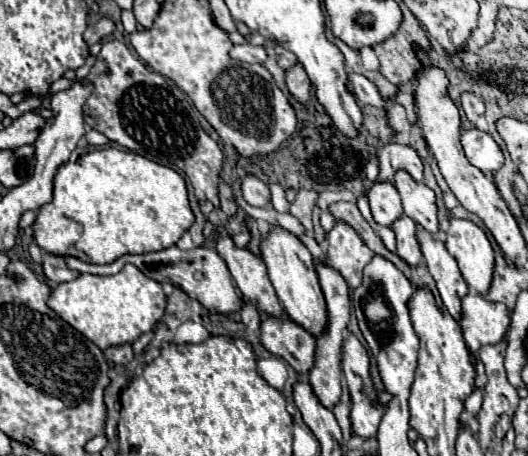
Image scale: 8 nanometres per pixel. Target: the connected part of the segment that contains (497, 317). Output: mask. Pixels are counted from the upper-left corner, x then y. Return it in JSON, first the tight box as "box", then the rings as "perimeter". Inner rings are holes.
{"box":[458,291,510,355],"perimeter":[[[472,291],[462,299],[458,323],[464,331],[468,351],[477,355],[480,347],[498,343],[502,337],[506,337],[510,315],[508,311],[504,311],[502,303],[486,301],[482,299],[482,295]]]}

